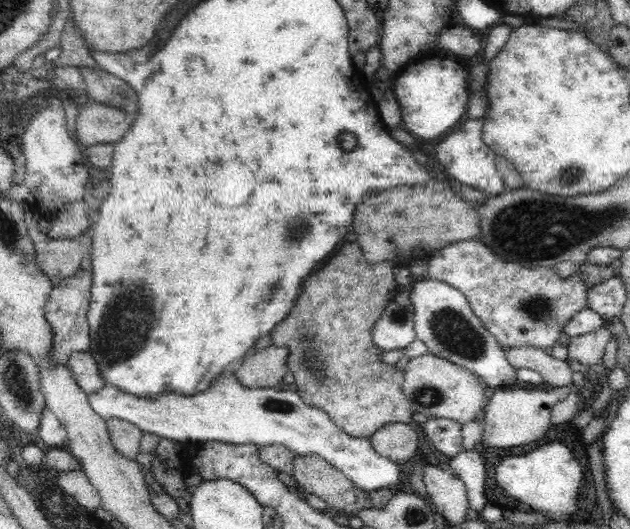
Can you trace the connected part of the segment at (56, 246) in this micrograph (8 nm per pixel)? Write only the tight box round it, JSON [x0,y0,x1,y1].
[23,210,92,289]

